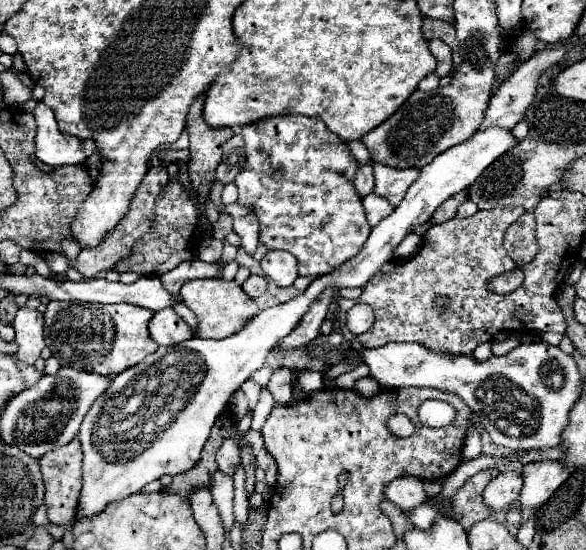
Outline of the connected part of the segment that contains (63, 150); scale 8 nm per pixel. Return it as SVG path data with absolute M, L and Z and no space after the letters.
M38 101L34 111L36 119L36 157L44 165L62 167L62 165L78 165L90 157L96 147L92 141L78 141L72 135L64 135L58 129L54 119L54 111Z

